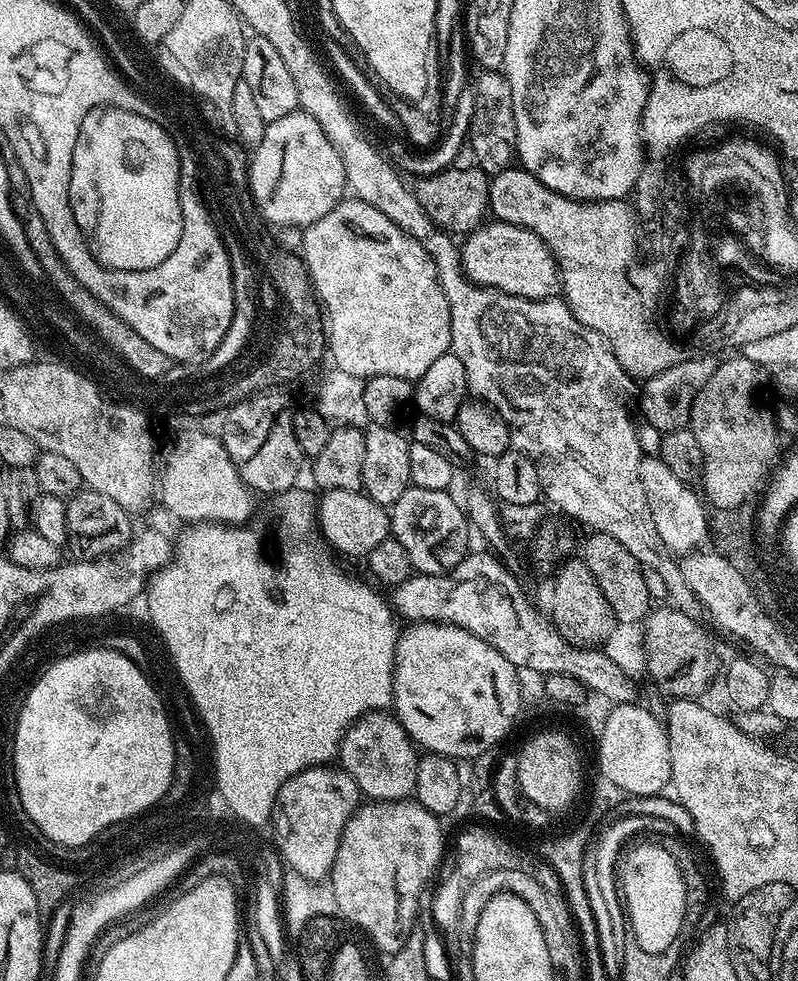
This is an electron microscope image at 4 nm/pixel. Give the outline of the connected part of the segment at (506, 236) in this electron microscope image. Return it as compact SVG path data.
M499 222L481 223L463 237L460 261L464 274L483 288L496 288L527 300L547 300L561 291L560 266L546 242L530 230Z

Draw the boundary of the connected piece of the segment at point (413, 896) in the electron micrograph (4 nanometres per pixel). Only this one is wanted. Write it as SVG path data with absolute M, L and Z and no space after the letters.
M415 798L407 800L373 800L361 803L355 814L346 822L346 830L340 839L338 854L330 873L330 882L336 887L340 907L353 920L358 920L376 936L384 948L393 949L404 939L413 935L412 923L420 908L420 895L428 879L440 864L444 852L444 837L441 821L430 810L423 808Z

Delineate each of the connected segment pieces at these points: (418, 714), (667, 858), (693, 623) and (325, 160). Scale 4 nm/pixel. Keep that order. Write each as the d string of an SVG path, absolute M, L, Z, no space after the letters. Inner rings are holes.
M429 620L412 622L407 625L408 629L401 631L396 638L396 661L394 662L394 674L392 675L392 708L394 715L400 725L406 730L406 734L412 739L413 744L419 746L425 753L437 752L443 756L450 756L457 761L464 762L469 758L482 754L483 751L490 751L497 747L499 740L512 728L516 715L521 715L519 702L519 674L517 668L494 650L490 642L482 642L470 630L462 630L453 624L435 624Z
M640 844L637 848L629 847L622 860L622 867L618 872L618 883L627 886L628 921L630 935L638 938L638 946L650 954L658 954L666 950L671 944L677 943L681 938L680 931L684 928L684 915L689 911L686 906L686 894L684 879L680 873L680 866L676 857L661 844Z
M656 606L649 611L644 629L644 657L648 663L647 675L668 695L668 698L700 698L703 692L712 684L712 679L717 679L716 648L708 637L706 629L700 625L701 621L694 616L687 616L677 608L671 606Z
M297 110L286 114L286 118L271 121L265 127L262 142L255 145L253 152L250 156L250 167L247 169L247 179L250 184L252 182L250 196L259 215L264 215L270 223L281 224L284 228L303 230L308 225L318 222L318 218L330 214L330 210L334 210L334 206L345 199L346 174L342 166L342 158L323 133L322 126L310 113Z

